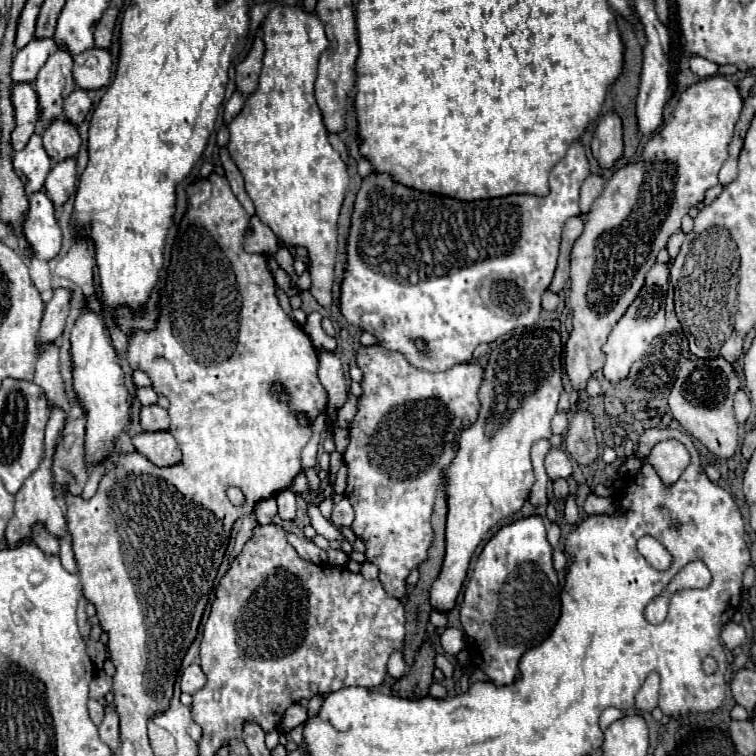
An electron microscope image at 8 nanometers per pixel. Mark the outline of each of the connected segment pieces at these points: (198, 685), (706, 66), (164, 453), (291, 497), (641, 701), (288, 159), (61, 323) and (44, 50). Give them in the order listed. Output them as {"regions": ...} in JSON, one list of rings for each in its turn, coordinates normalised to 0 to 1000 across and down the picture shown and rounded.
{"regions":[[[[253,878],[245,884],[242,894],[239,894],[239,915],[247,915],[247,918],[258,918],[261,913],[269,910],[269,905],[274,902],[269,886],[263,878]]],[[[914,74],[911,77],[911,90],[919,101],[925,103],[938,103],[938,101],[946,101],[951,87],[935,77],[927,77],[927,74]]],[[[187,571],[176,577],[176,590],[205,616],[229,616],[239,608],[234,582],[221,571]]],[[[380,648],[380,667],[377,669],[369,667],[369,683],[374,688],[390,688],[390,661],[393,656],[385,648]]],[[[861,889],[853,899],[853,905],[848,907],[848,913],[840,921],[840,931],[845,939],[856,939],[861,942],[869,934],[869,921],[872,921],[872,892]]],[[[361,8],[345,37],[351,74],[343,116],[306,159],[300,196],[324,235],[324,251],[337,270],[343,291],[380,325],[403,325],[409,331],[409,386],[425,405],[435,407],[446,333],[446,288],[462,243],[459,222],[433,185],[433,172],[414,127],[419,79],[435,61],[435,53],[422,21],[396,8]]],[[[73,381],[73,389],[62,399],[60,415],[57,415],[57,423],[54,423],[52,458],[73,452],[83,442],[89,413],[91,413],[91,397],[94,397],[94,384]]],[[[44,50],[33,63],[22,66],[15,87],[17,108],[44,108],[73,63],[75,58],[70,50]]]]}

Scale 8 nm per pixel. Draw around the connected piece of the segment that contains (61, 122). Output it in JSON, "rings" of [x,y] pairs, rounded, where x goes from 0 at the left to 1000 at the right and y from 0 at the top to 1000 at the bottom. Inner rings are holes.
{"rings":[[[86,156],[67,159],[57,175],[57,193],[62,204],[70,209],[70,214],[102,206],[107,193],[107,180],[102,175],[102,167],[89,161]]]}

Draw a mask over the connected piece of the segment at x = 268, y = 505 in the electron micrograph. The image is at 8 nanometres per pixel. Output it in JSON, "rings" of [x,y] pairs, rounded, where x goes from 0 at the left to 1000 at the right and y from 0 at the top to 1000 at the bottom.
{"rings":[[[361,656],[353,659],[353,661],[345,661],[337,672],[337,683],[340,683],[343,693],[358,693],[364,680],[366,680],[366,664],[364,664]]]}

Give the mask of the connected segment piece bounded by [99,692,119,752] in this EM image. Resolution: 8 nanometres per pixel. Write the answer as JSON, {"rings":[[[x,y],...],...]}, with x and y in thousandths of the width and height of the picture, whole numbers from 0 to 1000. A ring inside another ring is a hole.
{"rings":[[[144,915],[139,923],[144,926],[144,937],[139,942],[136,955],[131,958],[131,974],[152,995],[157,989],[157,947],[152,944],[152,937],[149,937],[149,918]]]}

